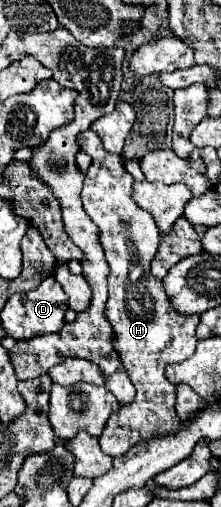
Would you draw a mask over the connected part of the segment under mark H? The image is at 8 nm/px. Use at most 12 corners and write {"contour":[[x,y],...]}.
{"contour":[[93,130],[81,200],[109,272],[105,316],[137,396],[101,450],[181,430],[165,368],[195,352],[149,266],[159,248],[133,176]]}

